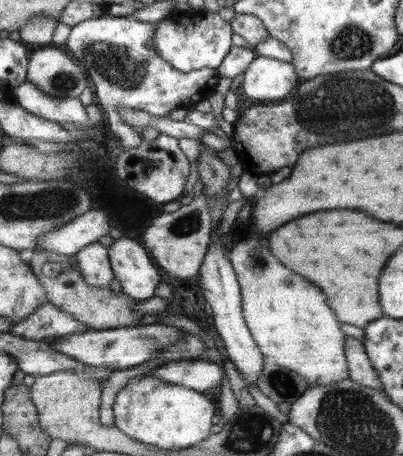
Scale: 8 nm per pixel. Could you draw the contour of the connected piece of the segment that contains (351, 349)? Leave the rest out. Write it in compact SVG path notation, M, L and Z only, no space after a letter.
M347 336L346 355L348 366L350 366L349 379L367 387L378 389L385 394L380 383L380 377L376 375L371 360L366 354L365 346L360 339Z

